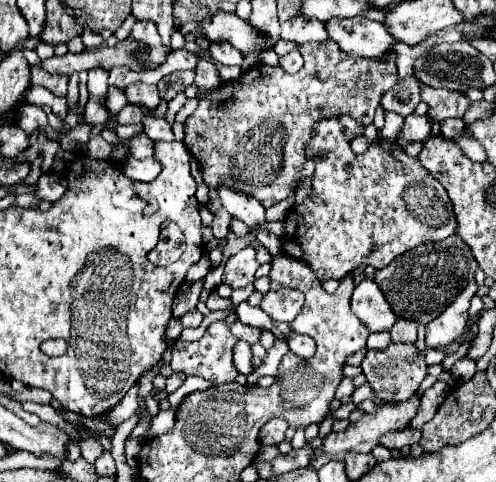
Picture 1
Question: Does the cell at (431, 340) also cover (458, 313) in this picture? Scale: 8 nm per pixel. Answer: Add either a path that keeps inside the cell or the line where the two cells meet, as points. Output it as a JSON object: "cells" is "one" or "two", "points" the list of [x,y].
{"cells":"one","points":[[447,330]]}

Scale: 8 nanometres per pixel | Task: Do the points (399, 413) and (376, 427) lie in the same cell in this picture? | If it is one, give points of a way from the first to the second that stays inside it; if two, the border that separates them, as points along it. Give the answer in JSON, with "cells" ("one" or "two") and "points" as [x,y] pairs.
{"cells":"one","points":[[387,421]]}

